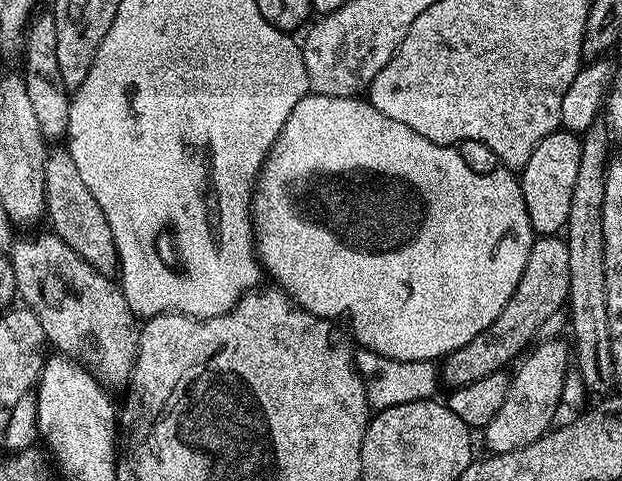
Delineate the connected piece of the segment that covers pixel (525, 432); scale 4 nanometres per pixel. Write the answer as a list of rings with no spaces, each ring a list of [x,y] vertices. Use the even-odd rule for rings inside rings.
[[[544,342],[538,346],[515,367],[516,375],[511,375],[502,408],[498,408],[494,420],[490,420],[490,424],[483,427],[484,442],[493,454],[526,448],[534,444],[534,440],[547,434],[553,425],[552,417],[556,414],[556,406],[561,405],[563,377],[566,376],[570,363],[570,350],[560,342]]]

